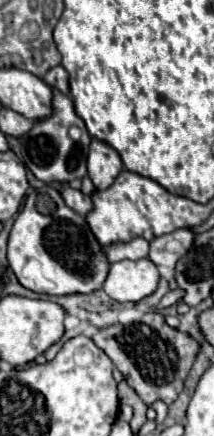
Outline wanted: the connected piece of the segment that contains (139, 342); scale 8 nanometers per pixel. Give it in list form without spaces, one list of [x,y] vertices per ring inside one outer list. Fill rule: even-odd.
[[[156,311],[146,313],[130,327],[112,325],[102,329],[94,337],[94,343],[112,359],[112,363],[124,375],[126,383],[140,395],[146,405],[152,405],[156,399],[170,405],[178,397],[178,391],[182,391],[184,379],[198,353],[198,343],[190,335],[168,327],[164,317]]]

